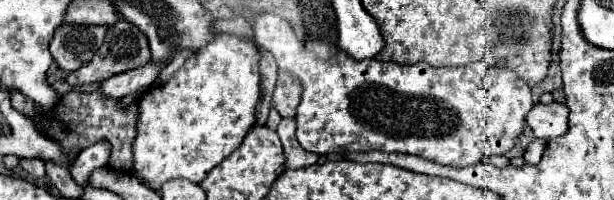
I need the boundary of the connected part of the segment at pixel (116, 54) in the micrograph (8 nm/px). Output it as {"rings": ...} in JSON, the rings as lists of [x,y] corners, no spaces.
{"rings":[[[119,20],[117,24],[109,26],[109,32],[105,36],[105,42],[103,46],[95,52],[93,60],[85,66],[81,66],[79,70],[71,72],[65,82],[69,86],[83,86],[83,84],[91,84],[91,82],[101,82],[105,78],[111,78],[115,74],[121,74],[121,72],[127,72],[127,70],[133,70],[133,68],[139,68],[139,66],[145,66],[147,62],[151,60],[151,52],[149,52],[149,44],[147,44],[147,38],[129,22],[125,20]]]}

